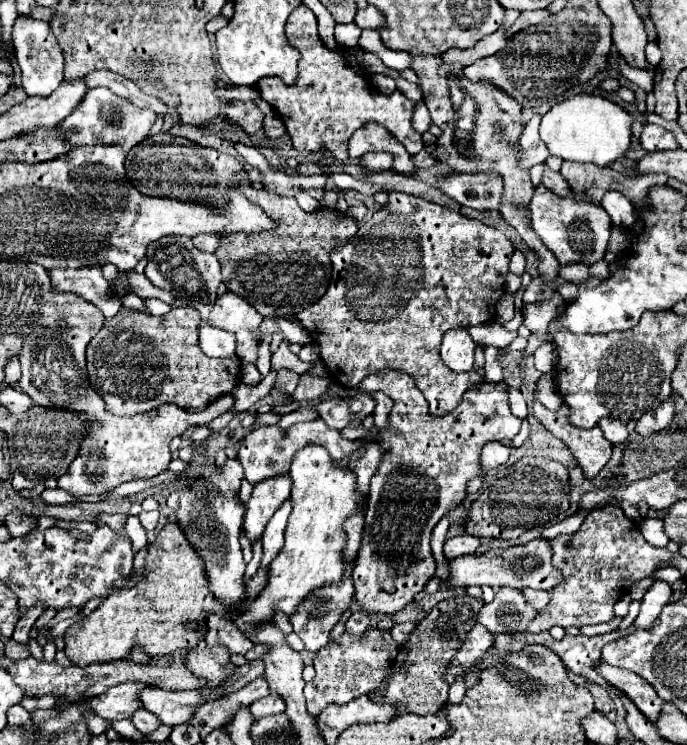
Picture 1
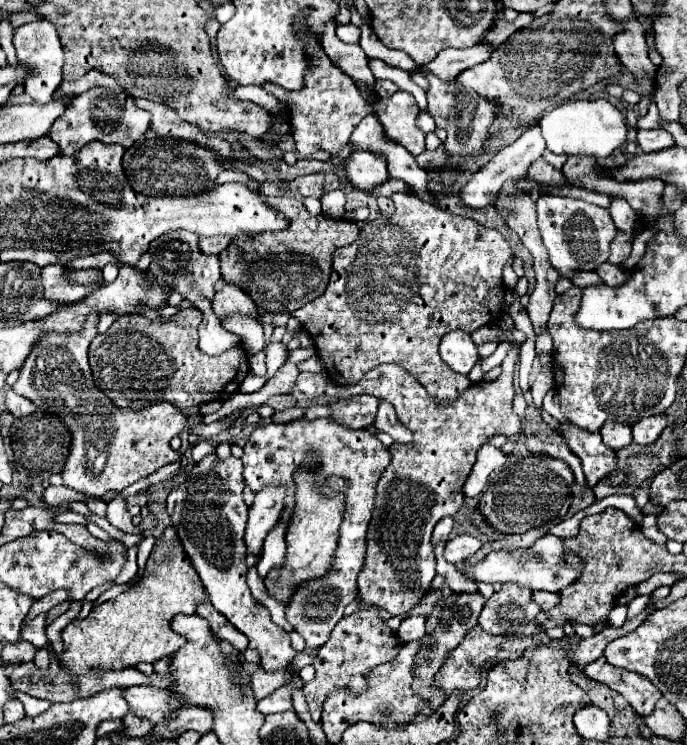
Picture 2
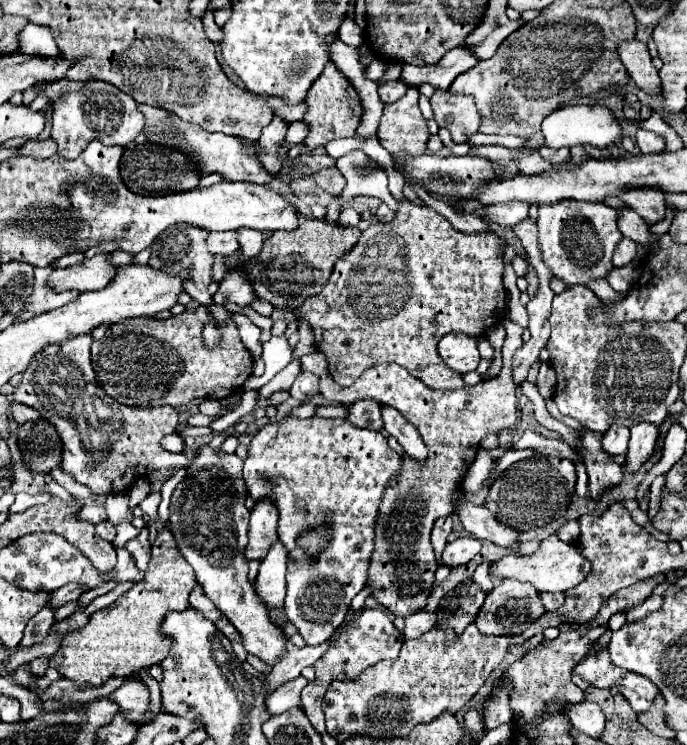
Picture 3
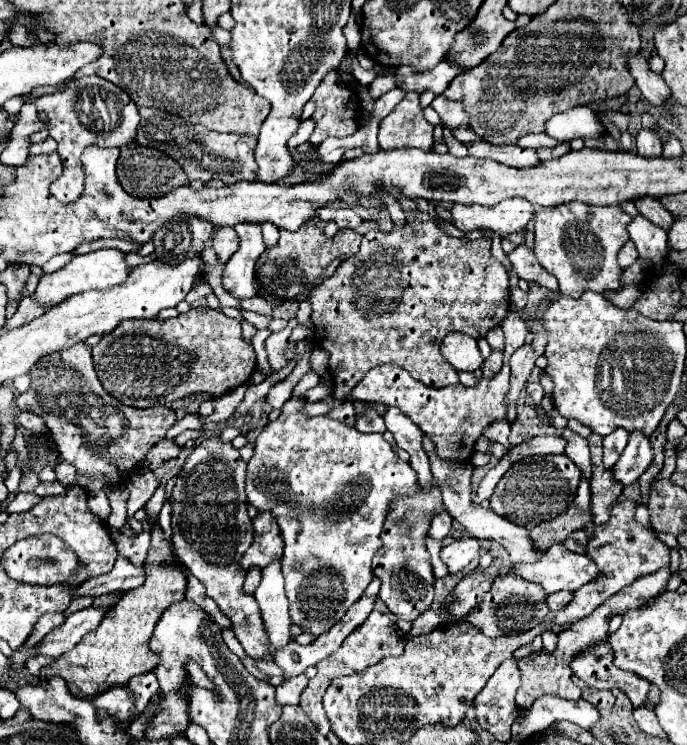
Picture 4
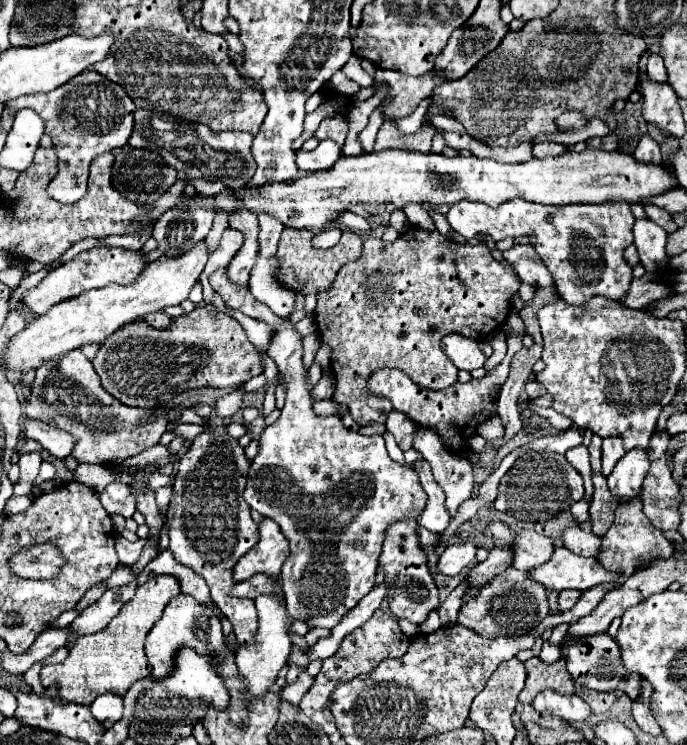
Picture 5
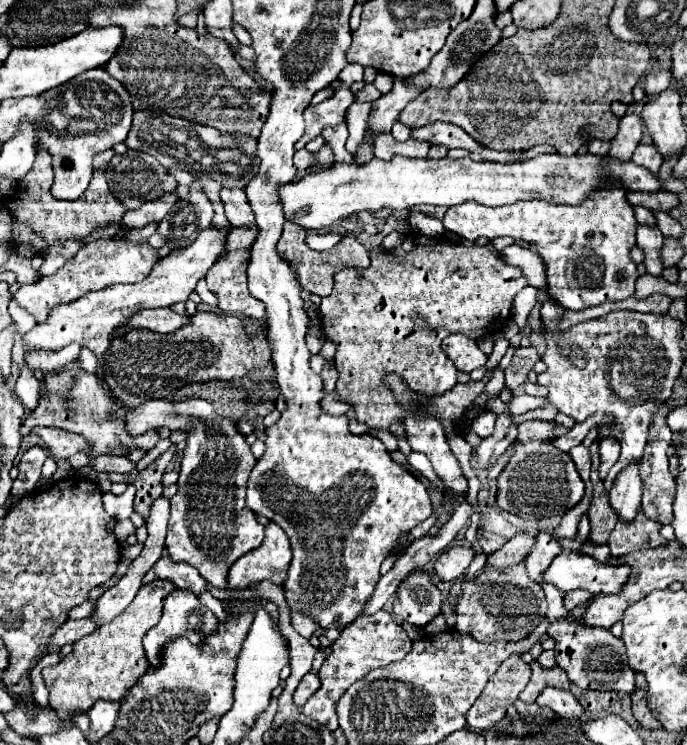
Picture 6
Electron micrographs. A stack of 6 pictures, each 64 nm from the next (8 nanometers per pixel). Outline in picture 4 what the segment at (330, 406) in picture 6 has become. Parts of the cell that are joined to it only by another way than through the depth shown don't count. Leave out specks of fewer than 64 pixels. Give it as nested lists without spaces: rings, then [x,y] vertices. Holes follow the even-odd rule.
[[[306,402],[304,410],[308,416],[320,416],[320,414],[326,414],[330,410],[330,406],[326,402]]]

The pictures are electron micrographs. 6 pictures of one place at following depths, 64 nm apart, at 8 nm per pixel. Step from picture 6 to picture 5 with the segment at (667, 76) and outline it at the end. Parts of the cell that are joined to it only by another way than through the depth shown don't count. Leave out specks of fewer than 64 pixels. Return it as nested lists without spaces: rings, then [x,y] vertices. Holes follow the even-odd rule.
[[[651,54],[647,63],[647,74],[655,82],[667,82],[664,60],[659,54]]]

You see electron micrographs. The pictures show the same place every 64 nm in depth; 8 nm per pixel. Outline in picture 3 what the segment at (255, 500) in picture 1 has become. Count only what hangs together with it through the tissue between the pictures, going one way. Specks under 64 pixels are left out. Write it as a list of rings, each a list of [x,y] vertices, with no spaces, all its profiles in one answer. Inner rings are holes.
[[[260,500],[254,504],[250,512],[250,526],[248,526],[248,546],[246,546],[246,558],[248,560],[262,560],[268,552],[268,548],[278,540],[276,534],[276,504],[272,500]]]

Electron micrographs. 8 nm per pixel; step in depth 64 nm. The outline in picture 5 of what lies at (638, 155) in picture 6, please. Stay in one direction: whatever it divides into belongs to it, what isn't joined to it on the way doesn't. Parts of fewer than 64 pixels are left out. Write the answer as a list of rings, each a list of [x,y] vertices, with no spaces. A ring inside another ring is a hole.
[[[642,134],[640,140],[638,140],[638,146],[634,150],[634,156],[636,160],[640,162],[654,162],[654,164],[660,164],[662,162],[662,152],[660,152],[660,146],[656,140],[652,140],[648,134]]]

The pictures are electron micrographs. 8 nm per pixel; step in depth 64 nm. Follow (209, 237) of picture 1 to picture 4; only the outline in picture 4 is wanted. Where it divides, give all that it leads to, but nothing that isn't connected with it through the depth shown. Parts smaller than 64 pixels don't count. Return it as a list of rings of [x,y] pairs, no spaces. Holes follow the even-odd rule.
[[[222,228],[212,236],[212,248],[216,250],[222,262],[228,262],[230,256],[238,250],[238,234],[234,228]]]

